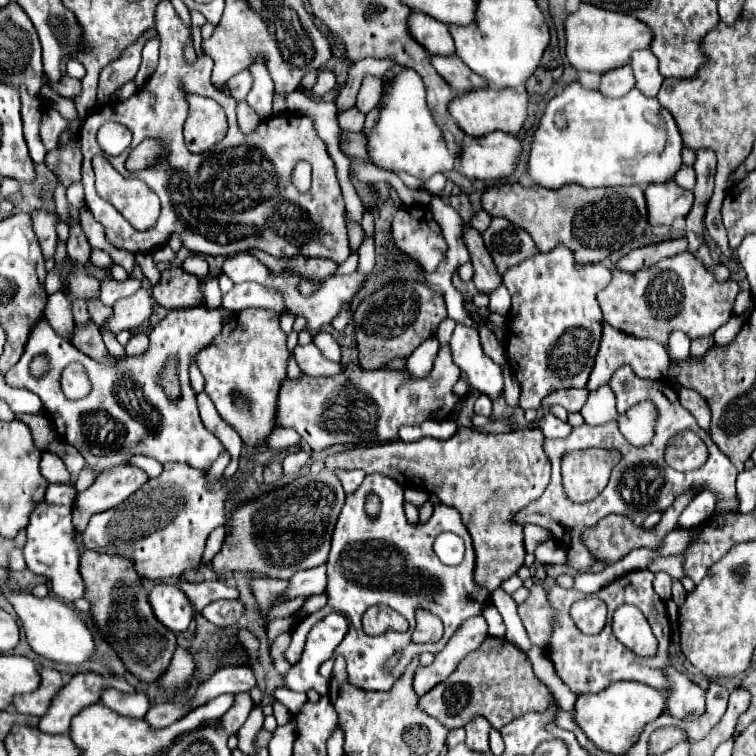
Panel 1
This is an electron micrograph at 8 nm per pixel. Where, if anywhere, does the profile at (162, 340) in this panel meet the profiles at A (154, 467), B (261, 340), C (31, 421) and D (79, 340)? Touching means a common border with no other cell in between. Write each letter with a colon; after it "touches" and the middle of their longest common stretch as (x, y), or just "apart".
A: touches (146, 455)
B: touches (214, 337)
C: touches (53, 424)
D: touches (87, 355)

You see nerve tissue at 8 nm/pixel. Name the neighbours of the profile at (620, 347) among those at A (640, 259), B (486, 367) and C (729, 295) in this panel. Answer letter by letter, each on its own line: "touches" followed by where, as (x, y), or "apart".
A: apart
B: apart
C: touches (632, 335)

